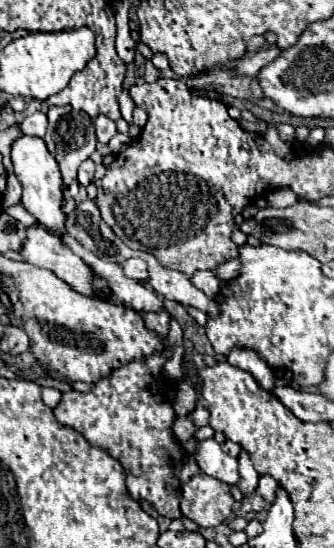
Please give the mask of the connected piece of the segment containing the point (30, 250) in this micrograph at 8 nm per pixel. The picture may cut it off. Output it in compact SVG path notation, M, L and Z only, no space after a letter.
M37 225L29 227L21 255L31 265L51 269L75 291L87 297L97 295L93 285L93 269L81 257L77 257L57 235Z

